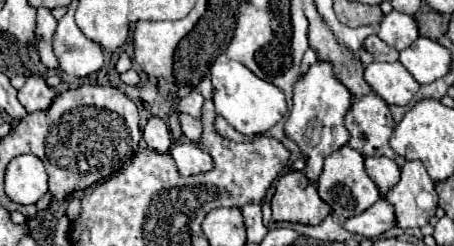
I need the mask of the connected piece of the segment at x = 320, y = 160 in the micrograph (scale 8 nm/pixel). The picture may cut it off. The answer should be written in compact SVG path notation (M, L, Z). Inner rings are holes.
M315 61L295 83L293 109L285 121L285 133L293 141L297 141L303 155L307 155L305 175L311 183L319 181L325 157L349 143L349 131L345 129L345 113L351 109L351 103L353 95L349 93L349 89L345 89L345 85L341 85L341 81L337 81L331 61Z

